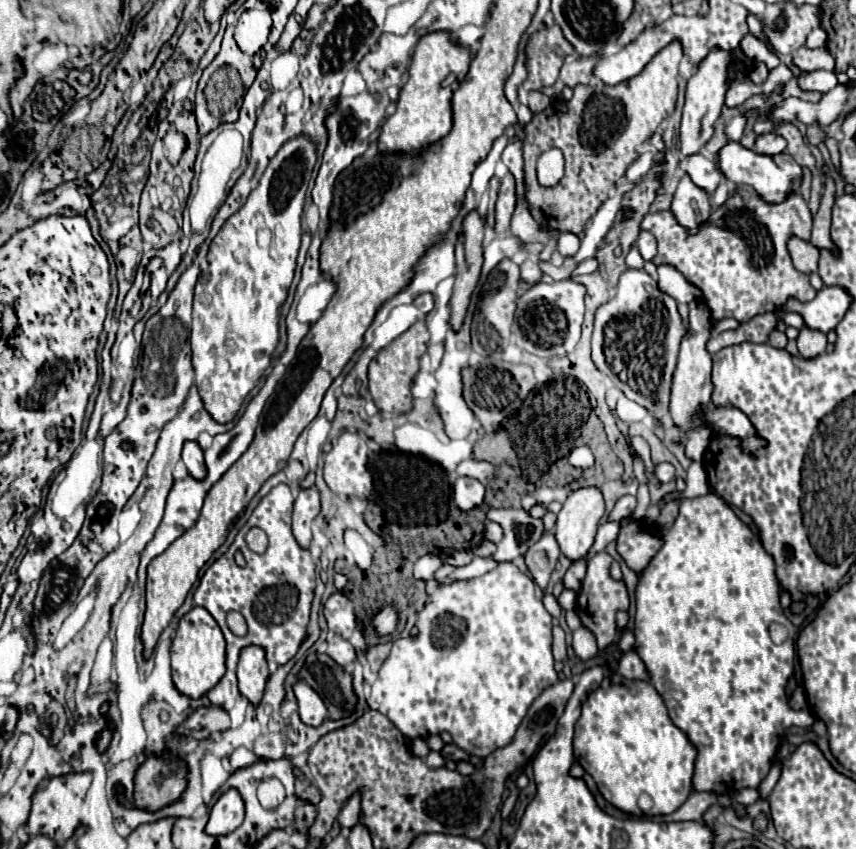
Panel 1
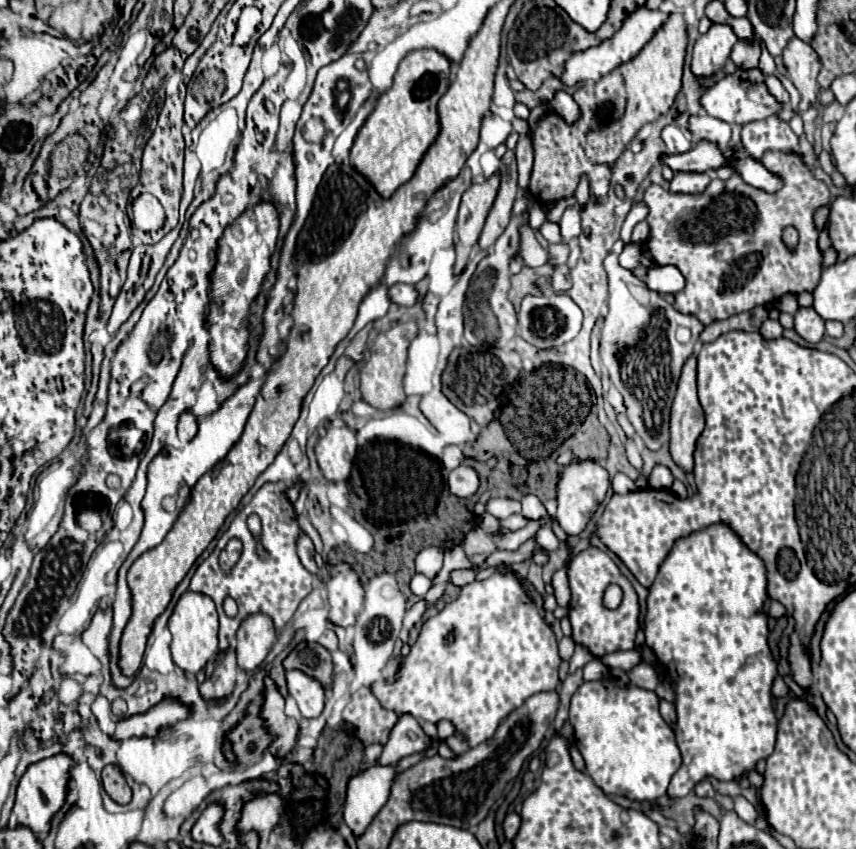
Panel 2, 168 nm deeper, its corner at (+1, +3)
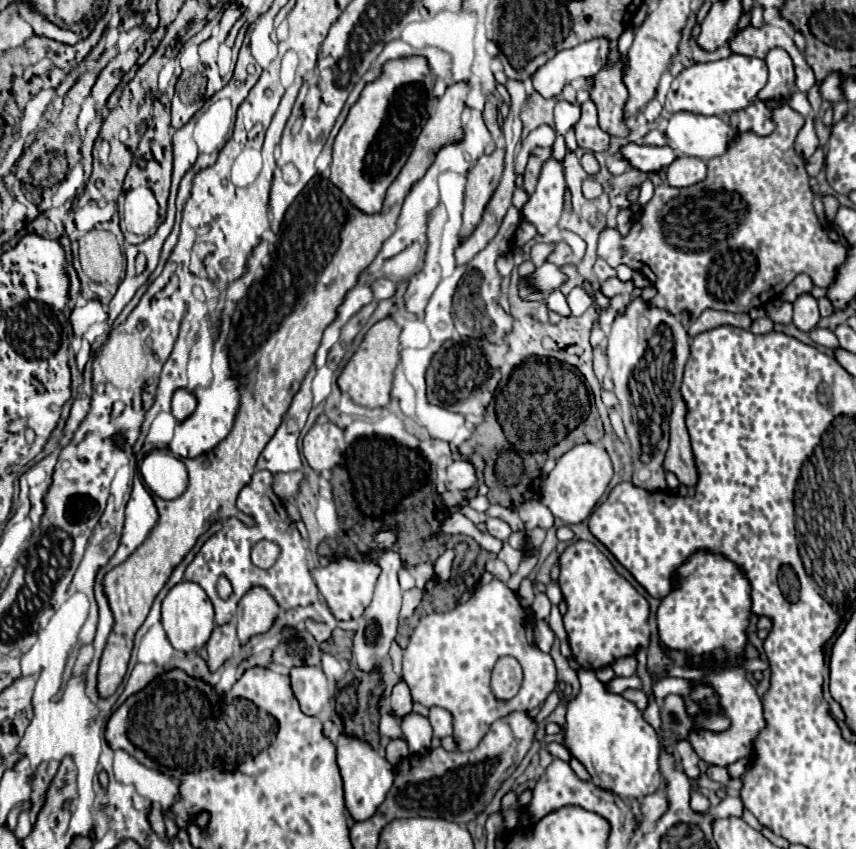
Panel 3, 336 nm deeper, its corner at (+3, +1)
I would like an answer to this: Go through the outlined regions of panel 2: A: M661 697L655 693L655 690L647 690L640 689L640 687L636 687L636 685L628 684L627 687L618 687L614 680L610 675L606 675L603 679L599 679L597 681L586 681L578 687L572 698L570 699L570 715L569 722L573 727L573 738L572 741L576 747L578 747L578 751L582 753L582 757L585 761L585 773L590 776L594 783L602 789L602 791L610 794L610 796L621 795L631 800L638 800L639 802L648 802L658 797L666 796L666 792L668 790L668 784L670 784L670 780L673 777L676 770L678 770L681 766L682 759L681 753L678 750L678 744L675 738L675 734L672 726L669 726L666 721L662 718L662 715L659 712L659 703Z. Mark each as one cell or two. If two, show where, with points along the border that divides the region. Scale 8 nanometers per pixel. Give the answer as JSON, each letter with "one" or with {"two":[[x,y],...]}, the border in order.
{"A":"one"}

